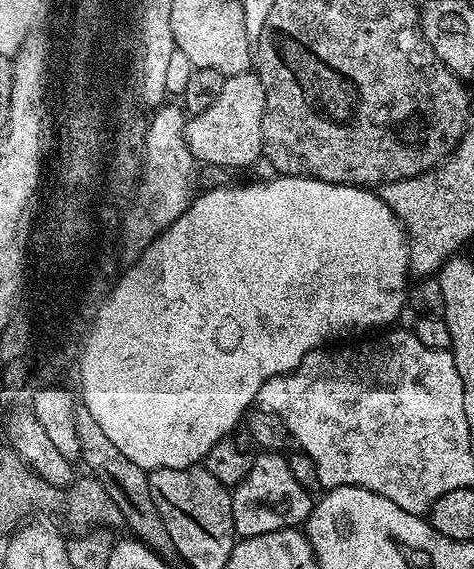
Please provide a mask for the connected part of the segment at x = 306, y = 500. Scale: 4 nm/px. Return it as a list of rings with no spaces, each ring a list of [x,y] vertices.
[[[261,451],[253,457],[247,479],[232,490],[233,532],[238,538],[267,535],[271,531],[304,526],[315,504],[310,490],[299,487],[299,479],[291,475],[288,456],[277,451]]]

